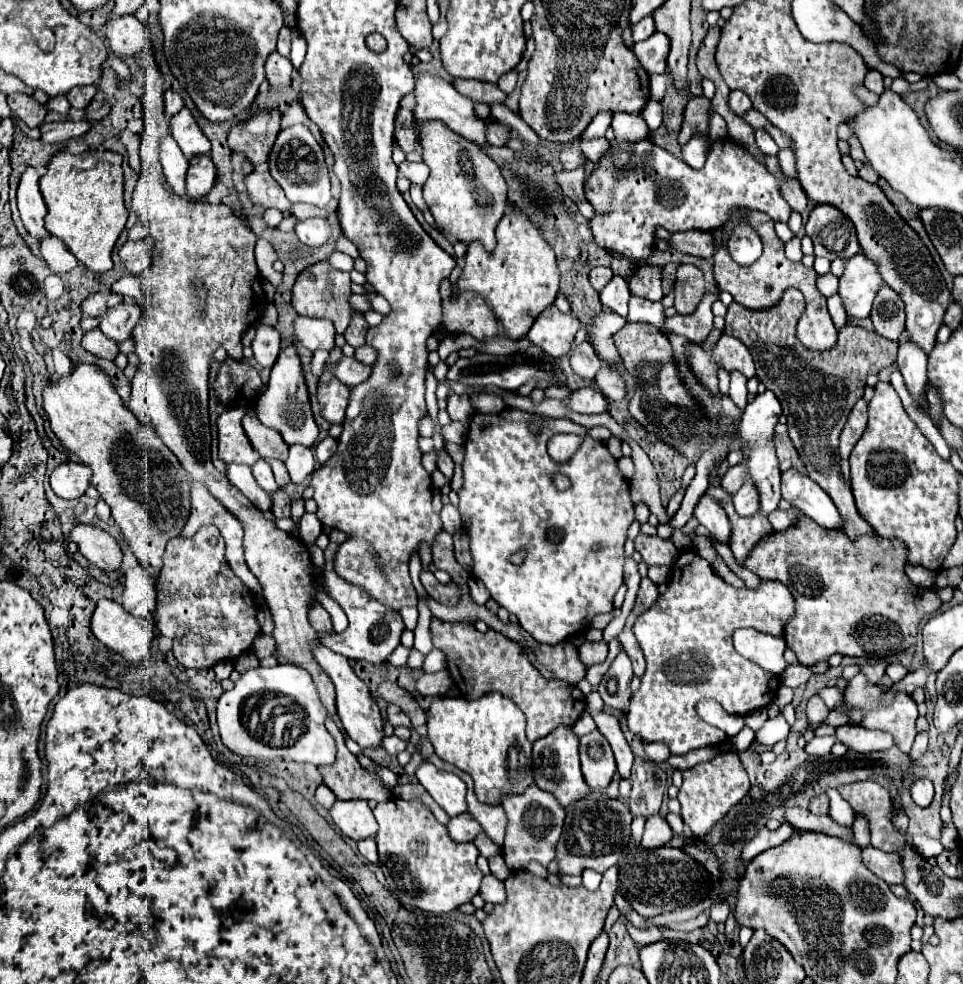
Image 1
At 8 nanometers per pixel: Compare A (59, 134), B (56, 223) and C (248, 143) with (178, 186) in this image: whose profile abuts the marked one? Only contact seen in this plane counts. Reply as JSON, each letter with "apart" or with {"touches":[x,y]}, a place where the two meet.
{"A":"apart","B":"apart","C":"apart"}

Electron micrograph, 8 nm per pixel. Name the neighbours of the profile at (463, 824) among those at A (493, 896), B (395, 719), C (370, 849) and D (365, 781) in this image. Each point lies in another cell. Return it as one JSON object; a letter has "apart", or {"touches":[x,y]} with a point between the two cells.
{"A":"apart","B":"apart","C":"apart","D":"apart"}

